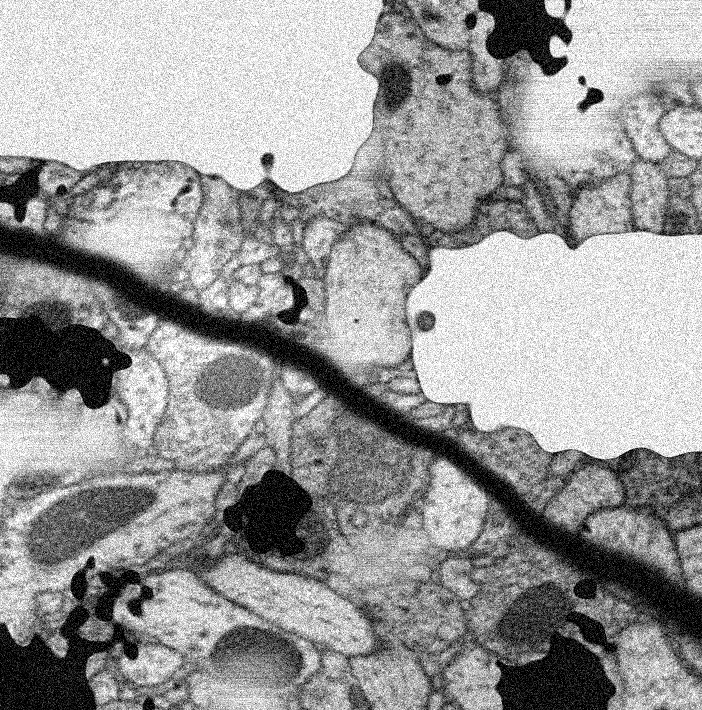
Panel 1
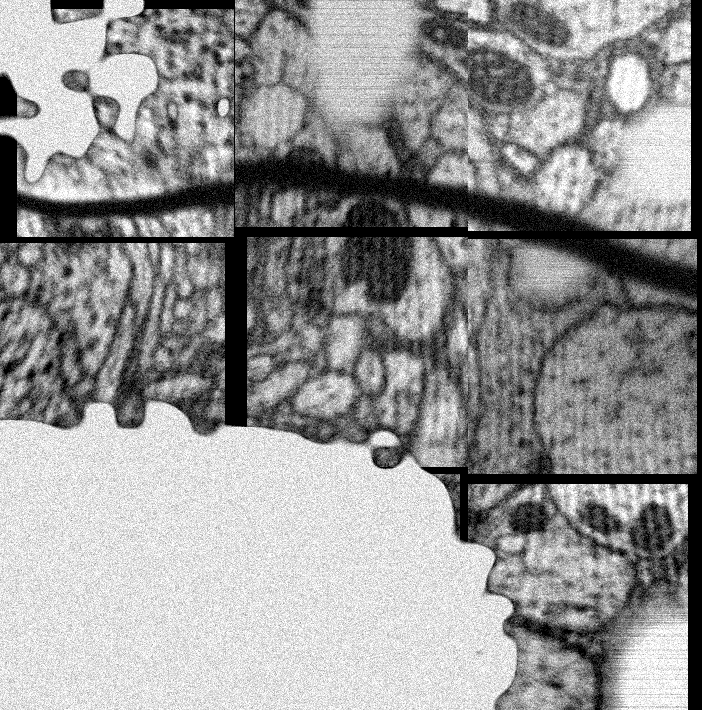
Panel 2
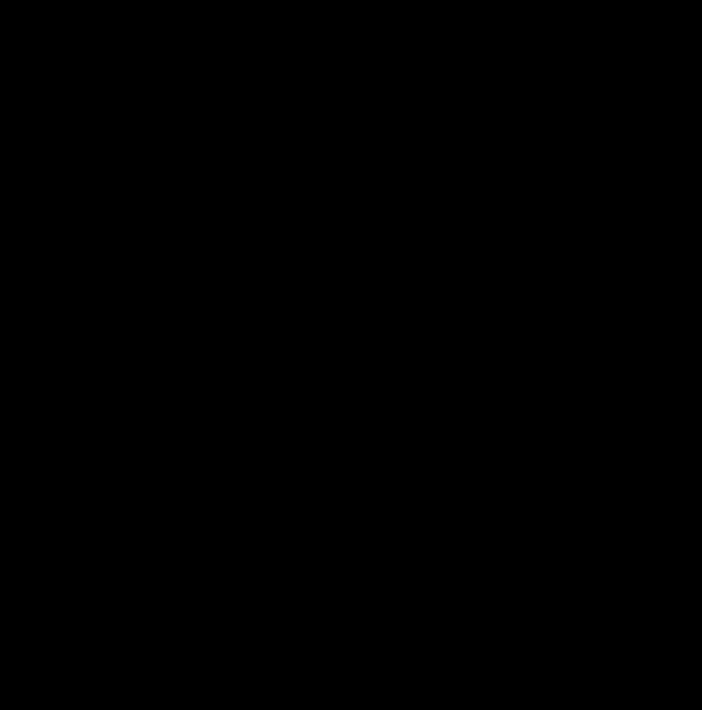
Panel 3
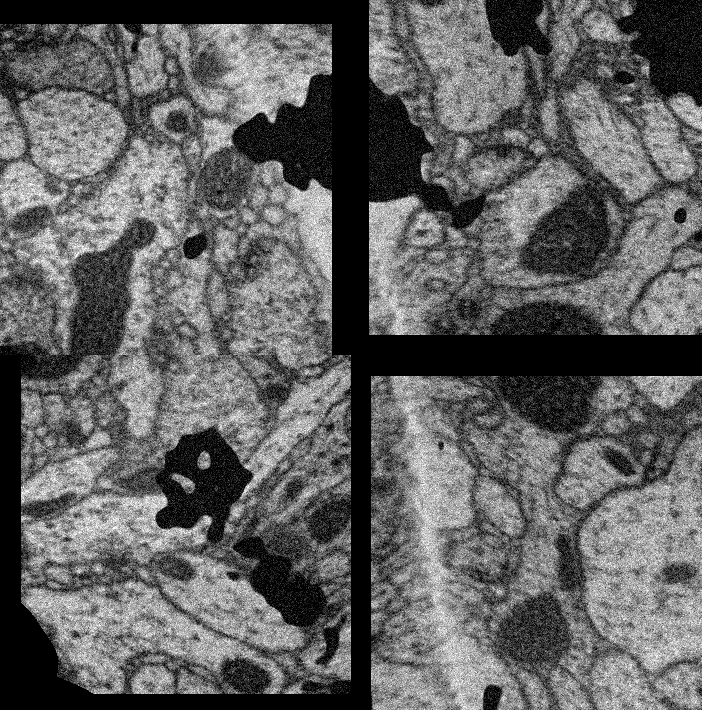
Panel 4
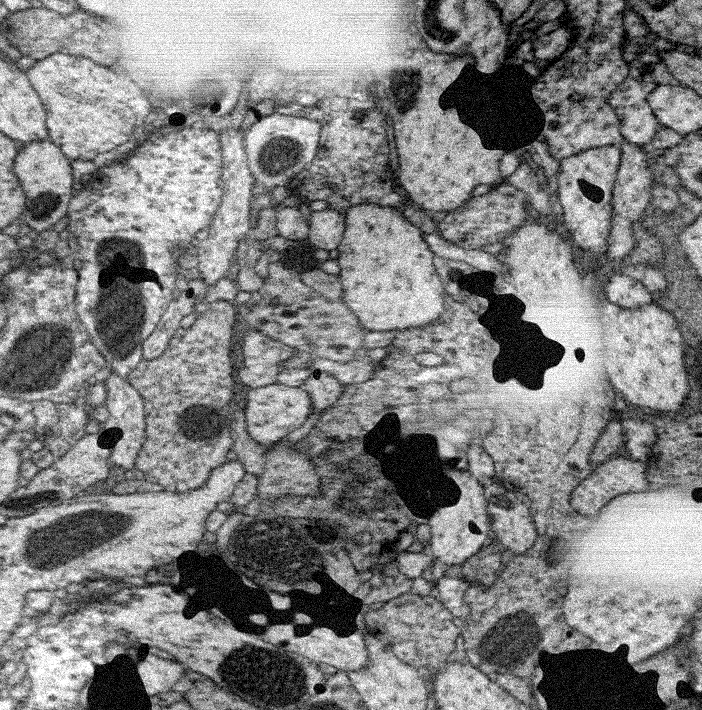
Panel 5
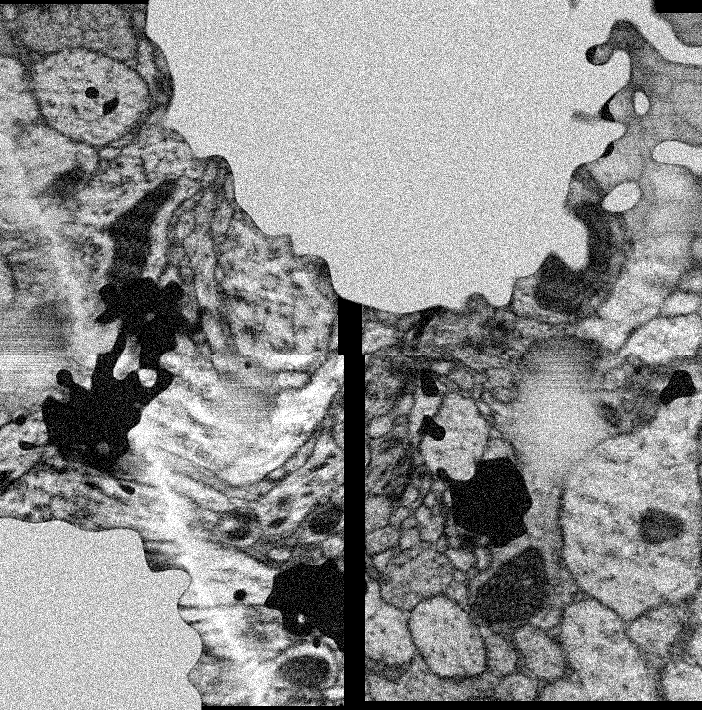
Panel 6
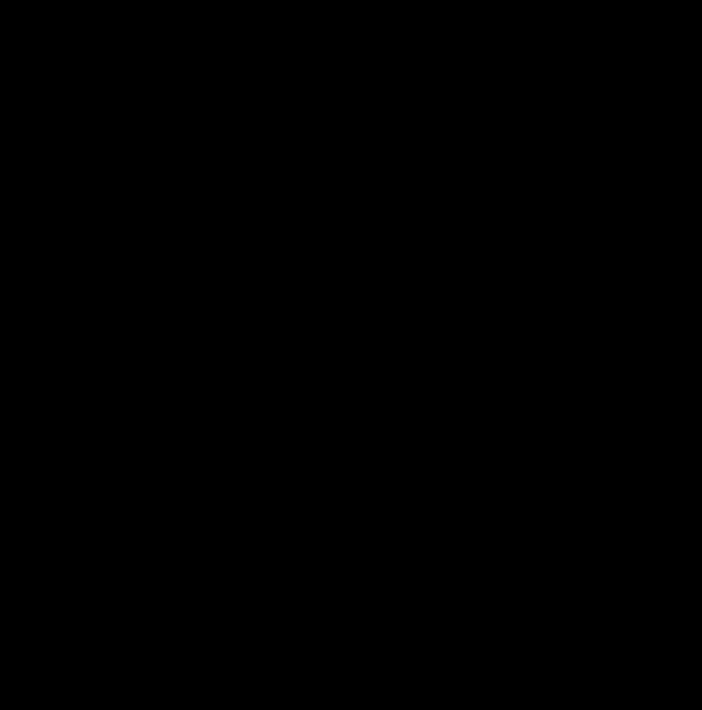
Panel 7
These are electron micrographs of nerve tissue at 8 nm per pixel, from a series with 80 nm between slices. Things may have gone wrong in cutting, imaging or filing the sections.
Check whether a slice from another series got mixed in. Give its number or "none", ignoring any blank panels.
2

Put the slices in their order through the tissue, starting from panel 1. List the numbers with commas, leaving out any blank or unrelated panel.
1, 5, 4, 6

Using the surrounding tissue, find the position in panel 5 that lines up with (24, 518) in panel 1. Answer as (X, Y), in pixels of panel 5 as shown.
(18, 532)

